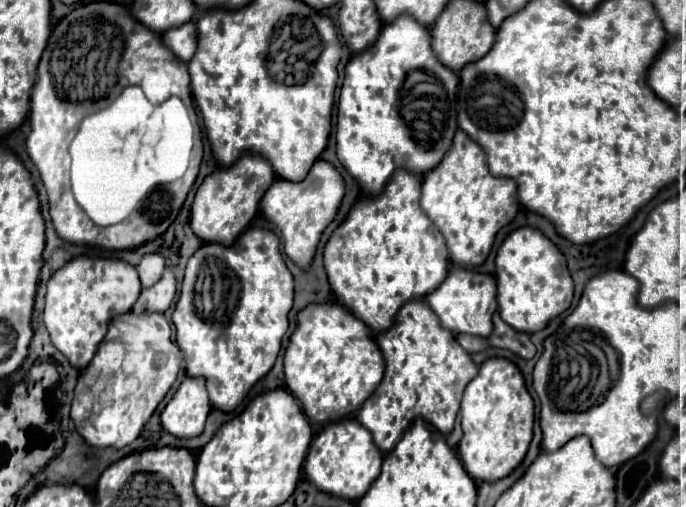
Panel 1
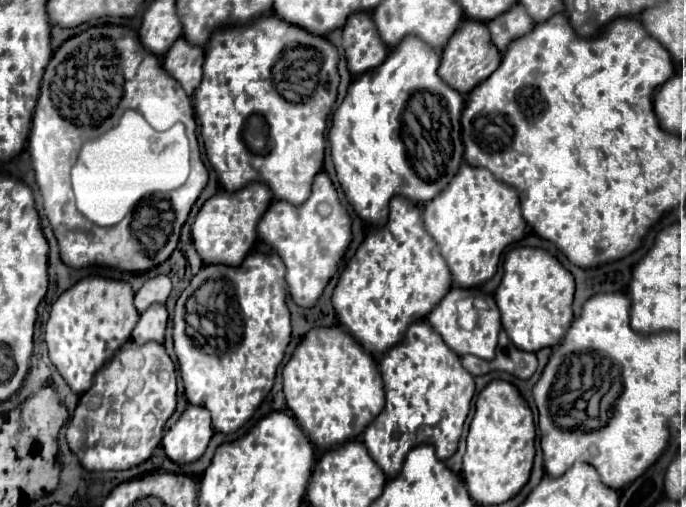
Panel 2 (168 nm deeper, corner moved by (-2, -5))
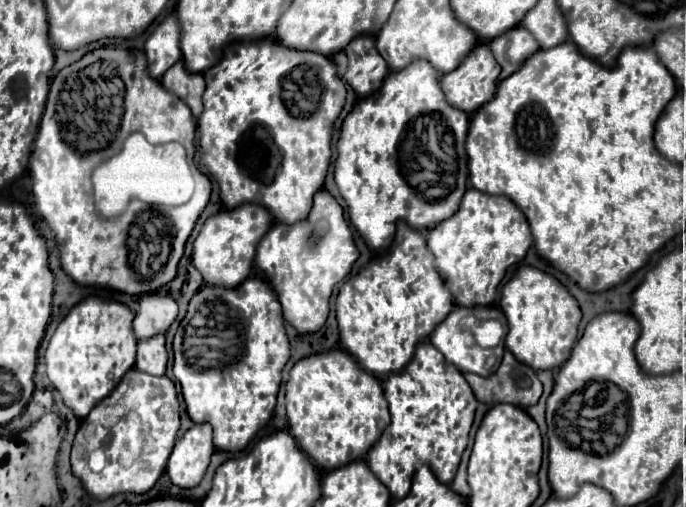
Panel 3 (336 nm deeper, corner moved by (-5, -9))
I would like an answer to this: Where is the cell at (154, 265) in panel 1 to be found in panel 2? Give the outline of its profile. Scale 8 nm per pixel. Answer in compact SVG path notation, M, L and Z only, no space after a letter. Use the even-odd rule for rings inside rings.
M155 276L145 280L145 284L141 286L141 290L135 294L135 308L139 312L147 310L151 304L155 302L165 302L167 296L171 292L171 280L169 276Z

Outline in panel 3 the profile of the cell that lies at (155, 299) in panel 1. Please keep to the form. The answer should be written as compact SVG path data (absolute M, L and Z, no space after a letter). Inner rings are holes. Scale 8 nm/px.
M162 334L138 344L138 356L136 356L138 370L142 370L146 374L154 374L154 376L164 376L166 362L168 362L168 354L166 354Z

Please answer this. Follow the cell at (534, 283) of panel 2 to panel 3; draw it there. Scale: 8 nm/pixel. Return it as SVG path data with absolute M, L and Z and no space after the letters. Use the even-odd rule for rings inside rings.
M522 266L502 288L500 308L508 320L506 348L518 362L538 372L560 368L570 358L570 350L578 338L582 314L578 302L554 276L530 266Z

